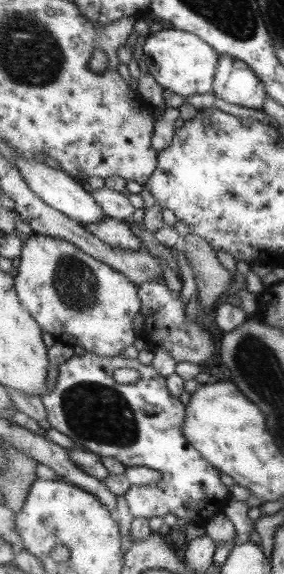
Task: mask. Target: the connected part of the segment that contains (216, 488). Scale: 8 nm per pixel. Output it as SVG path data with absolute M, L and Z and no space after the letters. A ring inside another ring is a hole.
M93 353L73 356L59 365L59 376L53 391L42 395L42 403L47 411L47 422L61 434L69 436L81 448L102 456L112 456L125 467L146 466L161 475L159 484L149 486L133 486L125 494L134 518L153 518L174 514L181 523L190 522L196 526L204 526L216 514L223 513L230 501L230 490L219 477L219 471L206 461L201 453L190 444L182 433L186 420L186 406L175 397L171 397L166 377L161 376L153 365L143 365L138 360L124 357L101 357ZM117 368L134 368L141 374L137 383L119 384L113 379Z

